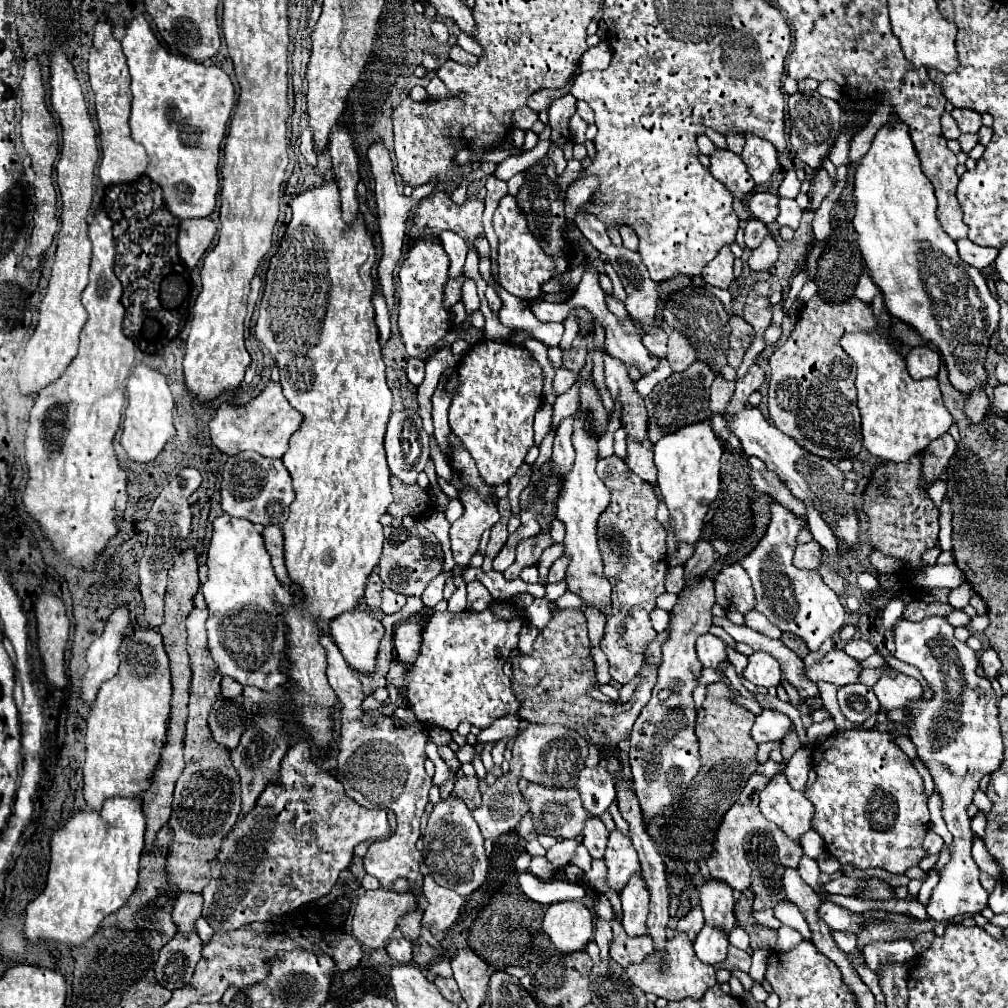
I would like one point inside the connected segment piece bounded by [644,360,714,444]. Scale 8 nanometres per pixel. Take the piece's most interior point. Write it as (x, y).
(675, 402)

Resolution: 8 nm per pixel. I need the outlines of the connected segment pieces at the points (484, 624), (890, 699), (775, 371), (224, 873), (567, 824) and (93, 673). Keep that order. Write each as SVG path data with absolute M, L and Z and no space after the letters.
M450 610L436 612L424 626L422 650L420 650L416 662L410 668L406 668L402 662L392 660L386 688L394 686L396 690L406 692L406 704L416 714L416 718L422 726L456 730L456 726L460 722L468 720L472 726L488 728L496 718L518 712L520 702L512 690L510 678L502 672L502 668L504 668L506 660L510 658L510 652L516 650L518 634L524 624L526 624L526 620L522 616L510 618L510 620L500 620L500 618L494 618L492 610L484 610L484 612L464 610L458 614L454 614Z
M890 672L888 676L882 676L874 684L874 692L880 700L880 712L890 712L896 708L906 710L910 700L918 700L922 696L922 686L916 678L906 674Z
M818 294L806 302L800 308L800 318L794 326L794 332L790 338L778 346L770 358L768 364L772 368L770 374L770 390L768 390L768 410L770 420L780 428L784 434L792 436L800 446L804 446L808 452L822 456L826 460L832 460L834 464L840 458L856 458L862 450L862 432L860 432L860 412L856 406L856 374L857 368L851 358L840 347L840 338L846 332L854 330L874 330L874 314L872 308L858 298L852 298L842 304L828 304Z
M308 738L294 744L280 764L280 780L270 782L258 796L254 808L238 816L216 860L210 864L210 882L204 888L202 916L214 930L236 930L252 922L266 922L272 916L286 914L298 906L326 896L342 870L354 858L354 846L364 840L382 840L390 836L386 810L368 810L346 796L340 780L316 764Z
M530 784L528 798L532 800L530 812L534 814L534 824L538 834L548 834L556 838L578 838L584 830L586 818L592 814L586 814L586 808L582 806L582 798L578 798L578 790L574 788L544 788L540 784Z
M122 604L106 620L102 634L90 644L86 652L88 670L82 682L82 696L86 702L92 704L100 684L114 678L114 674L118 674L118 666L120 666L118 646L122 644L122 638L126 638L130 628L132 628L130 610L126 604Z

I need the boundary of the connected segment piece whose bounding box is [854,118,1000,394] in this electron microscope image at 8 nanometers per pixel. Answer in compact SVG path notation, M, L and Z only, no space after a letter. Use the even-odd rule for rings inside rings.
M898 118L886 122L876 132L870 150L856 166L854 172L854 198L856 198L856 216L854 228L858 234L858 246L862 258L870 270L870 278L884 292L884 302L888 312L894 318L910 324L920 332L922 338L932 342L944 356L950 382L964 394L972 394L984 388L988 376L984 370L984 358L988 350L990 336L998 328L1000 306L990 296L988 286L980 270L960 262L956 242L942 230L936 218L936 196L932 182L922 174L918 152L914 150L908 126Z

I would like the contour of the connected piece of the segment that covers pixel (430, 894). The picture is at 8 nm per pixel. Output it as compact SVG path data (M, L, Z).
M430 874L424 876L422 890L430 902L430 906L424 912L422 926L438 936L458 920L462 898L454 890L438 886Z

